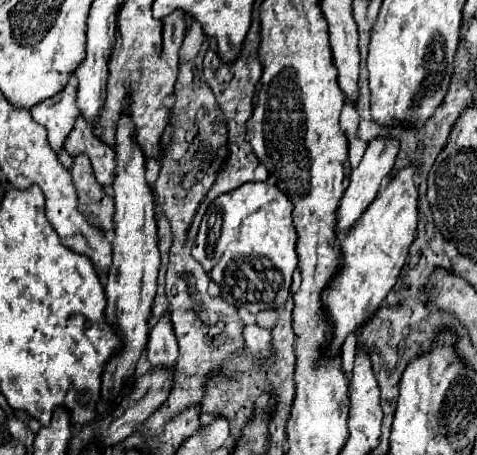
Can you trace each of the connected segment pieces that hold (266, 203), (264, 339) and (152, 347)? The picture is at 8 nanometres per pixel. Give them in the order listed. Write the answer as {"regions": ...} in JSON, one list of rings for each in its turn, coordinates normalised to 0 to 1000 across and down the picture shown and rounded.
{"regions":[[[[514,400],[488,422],[476,422],[442,444],[421,484],[400,558],[459,624],[472,664],[493,677],[518,677],[526,690],[543,690],[551,681],[572,681],[581,668],[602,659],[610,607],[623,589],[618,536],[623,510],[610,488],[610,440],[581,409],[568,409],[560,400]]],[[[514,712],[509,721],[514,760],[530,774],[535,787],[560,787],[568,778],[568,730],[543,712]]],[[[342,695],[317,721],[312,752],[308,752],[308,791],[325,809],[363,809],[371,791],[371,747],[354,695]]]]}

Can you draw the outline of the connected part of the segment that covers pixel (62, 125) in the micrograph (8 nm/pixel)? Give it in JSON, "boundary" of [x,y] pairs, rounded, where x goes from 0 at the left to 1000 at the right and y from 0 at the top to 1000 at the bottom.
{"boundary":[[[145,167],[145,180],[128,202],[65,237],[69,259],[99,281],[99,308],[115,334],[132,325],[132,308],[149,290],[157,255],[166,255],[157,229],[157,202],[161,202],[161,176],[157,167]]]}

